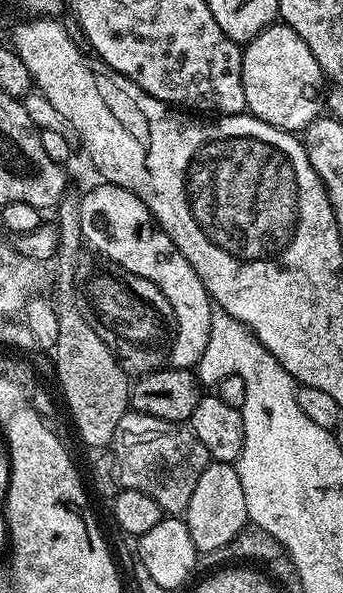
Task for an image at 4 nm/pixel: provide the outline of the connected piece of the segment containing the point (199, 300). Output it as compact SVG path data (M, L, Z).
M99 181L92 191L87 191L79 199L81 213L81 233L83 242L99 255L108 259L108 264L145 277L153 281L169 301L175 314L175 334L169 348L169 363L172 367L194 368L209 345L209 325L211 324L211 295L205 289L201 277L185 261L185 257L173 245L151 215L151 210L129 189L121 189L106 181Z

